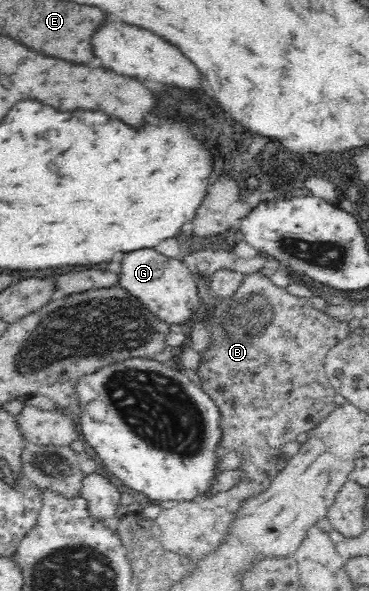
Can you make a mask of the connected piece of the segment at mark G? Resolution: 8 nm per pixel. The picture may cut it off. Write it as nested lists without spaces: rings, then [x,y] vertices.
[[[152,247],[134,248],[120,261],[120,273],[116,274],[117,287],[124,288],[137,297],[160,319],[170,324],[185,323],[200,303],[196,281],[182,259],[169,258]]]

